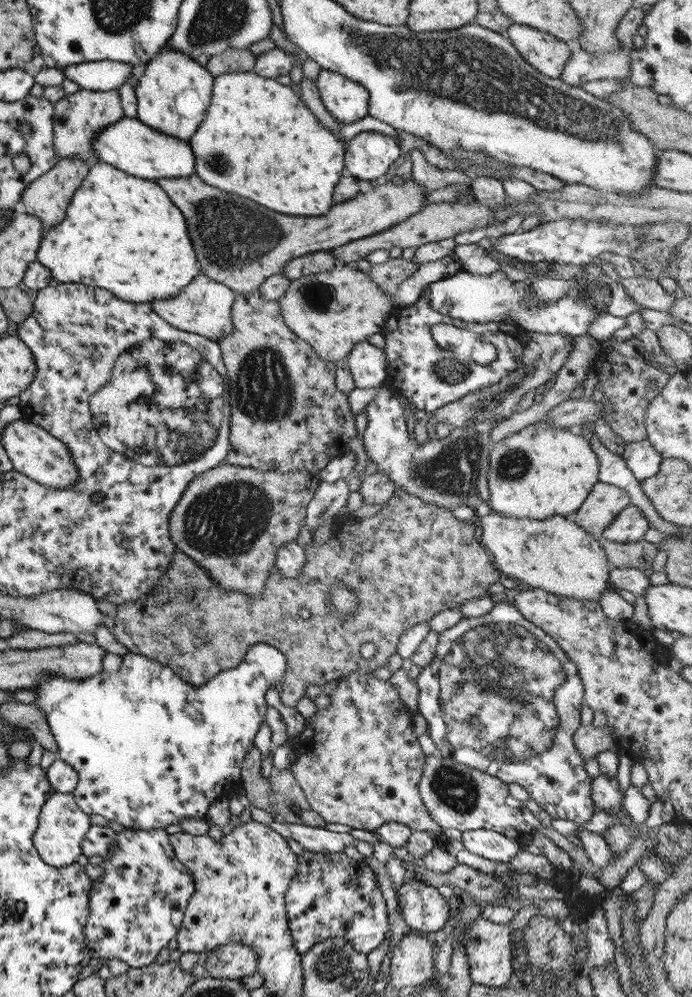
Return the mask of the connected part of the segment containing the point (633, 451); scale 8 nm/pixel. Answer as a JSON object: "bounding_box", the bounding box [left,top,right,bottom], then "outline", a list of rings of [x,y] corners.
{"bounding_box":[620,439,662,482],"outline":[[[647,439],[625,443],[620,457],[638,482],[656,474],[662,459]]]}

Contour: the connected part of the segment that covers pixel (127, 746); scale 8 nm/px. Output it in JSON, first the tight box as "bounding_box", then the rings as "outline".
{"bounding_box":[30,644,286,829],"outline":[[[253,644],[247,649],[247,652],[241,659],[241,662],[235,667],[226,671],[219,671],[212,675],[208,681],[202,685],[191,686],[187,681],[181,680],[167,665],[159,661],[153,661],[149,657],[137,653],[125,653],[122,656],[122,663],[119,670],[115,672],[98,672],[96,675],[87,678],[77,678],[71,680],[58,674],[46,674],[38,684],[34,684],[30,691],[37,694],[35,704],[45,715],[46,727],[50,728],[51,734],[57,745],[57,758],[71,765],[78,774],[78,781],[71,794],[77,808],[81,812],[88,814],[99,814],[107,821],[115,822],[125,829],[165,829],[169,825],[179,824],[183,818],[195,818],[204,820],[210,804],[218,801],[220,797],[231,797],[237,786],[241,783],[240,768],[244,756],[248,750],[254,746],[254,736],[259,725],[264,720],[266,713],[265,700],[263,695],[267,688],[276,687],[282,681],[286,667],[285,657],[272,646],[268,644]]]}

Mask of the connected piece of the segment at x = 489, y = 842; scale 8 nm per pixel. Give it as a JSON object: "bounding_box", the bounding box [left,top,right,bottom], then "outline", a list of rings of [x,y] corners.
{"bounding_box":[461,830,520,866],"outline":[[[467,830],[461,832],[461,844],[469,853],[505,866],[520,850],[515,840],[491,830]]]}

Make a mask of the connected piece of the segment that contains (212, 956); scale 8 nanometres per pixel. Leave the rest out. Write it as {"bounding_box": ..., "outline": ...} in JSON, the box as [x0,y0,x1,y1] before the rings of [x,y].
{"bounding_box":[203,943,256,979],"outline":[[[239,943],[216,947],[203,958],[203,968],[211,978],[240,979],[255,972],[256,964],[253,950]]]}

